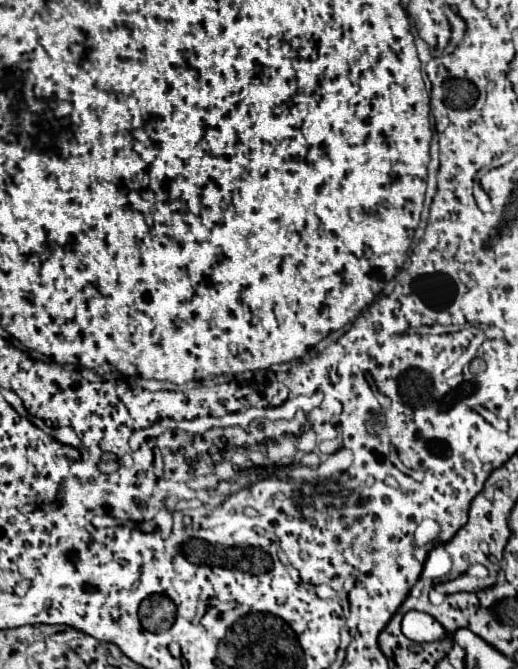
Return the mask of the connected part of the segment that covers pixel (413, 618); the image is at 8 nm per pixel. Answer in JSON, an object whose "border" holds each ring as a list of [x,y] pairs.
{"border":[[[417,610],[403,614],[401,632],[413,642],[435,642],[443,638],[443,626],[429,614]]]}

